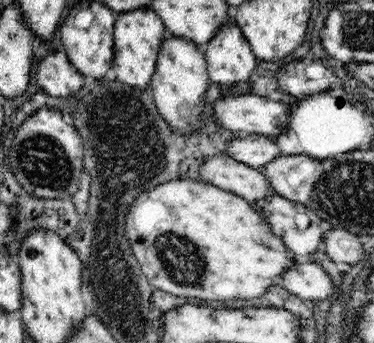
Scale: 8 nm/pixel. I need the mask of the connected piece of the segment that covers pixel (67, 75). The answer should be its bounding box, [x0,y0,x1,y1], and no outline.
[36,52,84,97]

